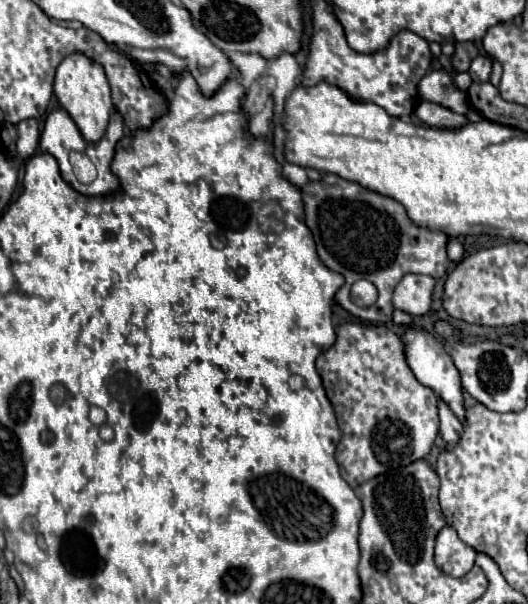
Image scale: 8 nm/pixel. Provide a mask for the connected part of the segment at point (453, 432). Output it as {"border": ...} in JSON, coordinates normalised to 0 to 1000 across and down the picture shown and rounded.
{"border":[[[830,661],[830,687],[833,687],[833,720],[841,724],[845,740],[864,737],[864,730],[875,720],[875,700],[867,697],[867,690],[860,690],[860,684],[852,684],[852,674],[837,661]]]}

